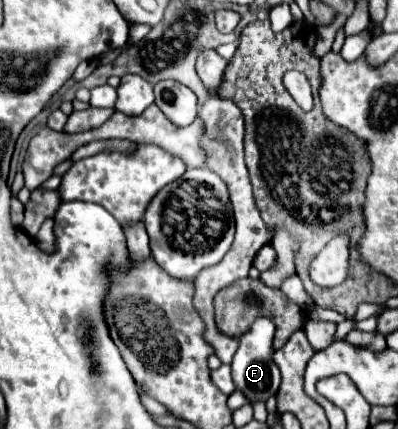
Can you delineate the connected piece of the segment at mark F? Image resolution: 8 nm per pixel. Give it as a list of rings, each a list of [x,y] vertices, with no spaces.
[[[260,317],[258,321],[254,321],[250,331],[240,337],[240,345],[232,361],[232,381],[236,385],[236,391],[244,393],[250,403],[268,401],[278,391],[280,385],[280,371],[272,361],[272,335],[274,323],[266,317]]]

